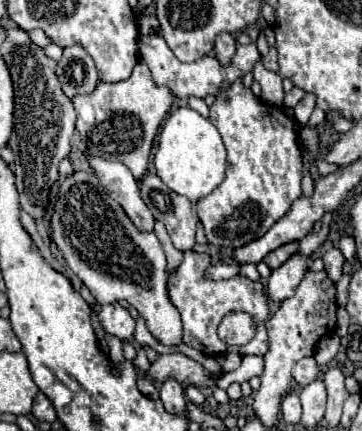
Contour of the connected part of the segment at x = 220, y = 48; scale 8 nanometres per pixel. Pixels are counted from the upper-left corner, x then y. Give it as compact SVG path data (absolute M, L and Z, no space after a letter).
M223 32L221 36L217 36L215 56L221 60L221 64L229 64L229 60L233 58L233 52L235 52L235 38L233 38L233 34Z

